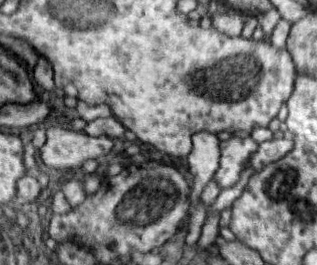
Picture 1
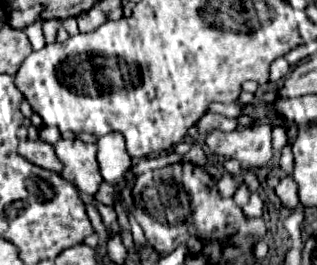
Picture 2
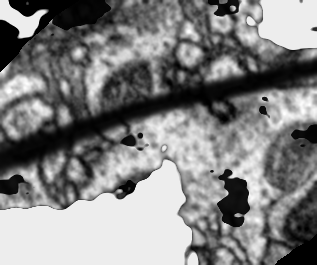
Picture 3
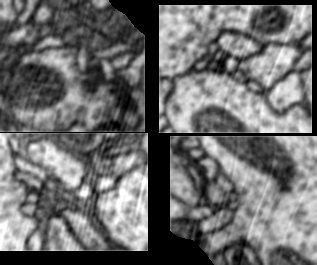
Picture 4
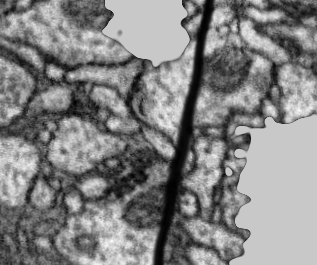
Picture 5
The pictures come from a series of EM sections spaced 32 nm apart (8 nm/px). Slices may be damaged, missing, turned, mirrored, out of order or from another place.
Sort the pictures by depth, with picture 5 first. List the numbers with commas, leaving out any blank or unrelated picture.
5, 3, 1, 2, 4

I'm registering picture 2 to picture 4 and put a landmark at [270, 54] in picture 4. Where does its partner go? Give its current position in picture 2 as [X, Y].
[71, 172]

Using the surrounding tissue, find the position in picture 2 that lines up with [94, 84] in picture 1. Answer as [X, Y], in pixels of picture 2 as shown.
[221, 81]

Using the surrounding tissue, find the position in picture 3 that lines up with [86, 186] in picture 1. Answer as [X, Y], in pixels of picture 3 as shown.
[182, 66]

